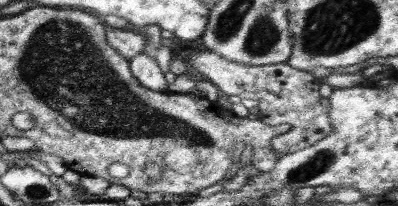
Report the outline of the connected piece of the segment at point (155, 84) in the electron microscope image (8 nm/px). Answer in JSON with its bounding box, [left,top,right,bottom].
[129,52,168,92]

